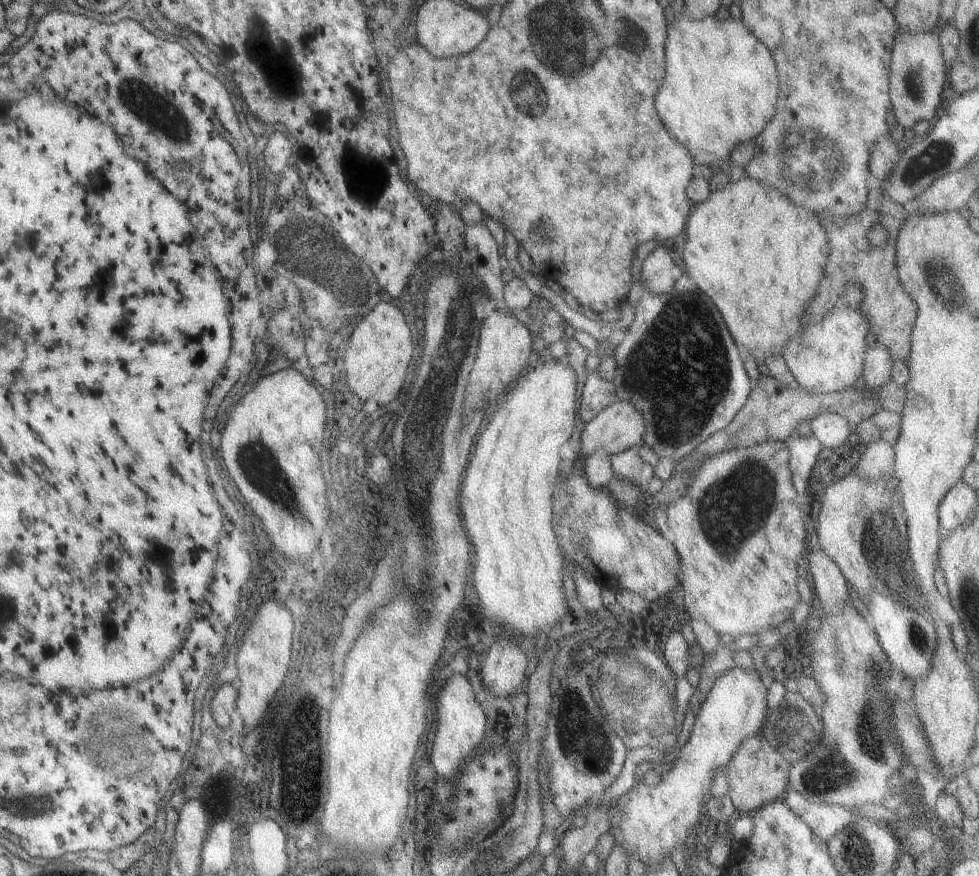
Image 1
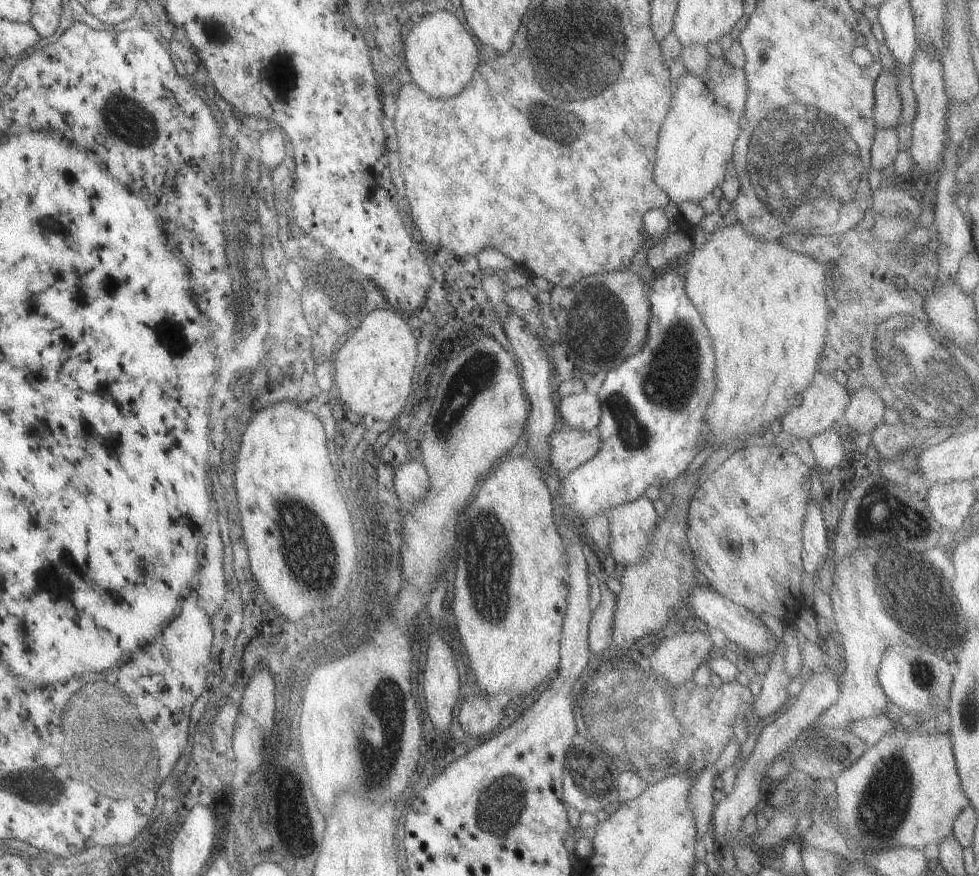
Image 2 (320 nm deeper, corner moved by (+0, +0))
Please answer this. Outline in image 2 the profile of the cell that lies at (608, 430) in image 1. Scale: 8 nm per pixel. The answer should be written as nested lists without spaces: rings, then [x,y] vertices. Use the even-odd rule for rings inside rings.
[[[560,427],[551,431],[546,438],[548,466],[560,476],[566,475],[589,460],[599,445],[595,427],[588,431]]]

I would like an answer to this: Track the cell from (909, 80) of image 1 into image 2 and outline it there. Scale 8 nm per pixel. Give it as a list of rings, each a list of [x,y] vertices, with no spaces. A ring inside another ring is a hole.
[[[877,126],[870,146],[870,171],[882,171],[892,164],[898,148],[897,131],[893,126]]]

